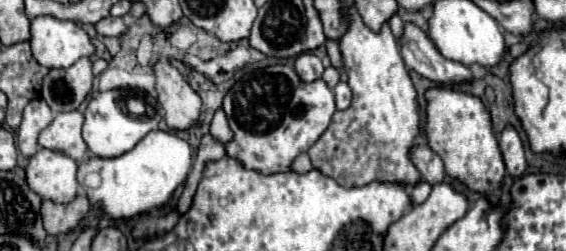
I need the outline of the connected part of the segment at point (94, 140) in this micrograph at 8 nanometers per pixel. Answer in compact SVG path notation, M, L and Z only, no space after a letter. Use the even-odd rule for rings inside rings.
M117 90L101 92L97 98L91 98L87 104L87 110L85 110L85 124L83 124L83 140L87 142L89 150L101 158L115 158L115 156L129 152L149 130L157 128L161 122L161 116L153 108L155 100L145 98L145 106L147 106L145 116L129 114L125 104L121 102L121 94Z

